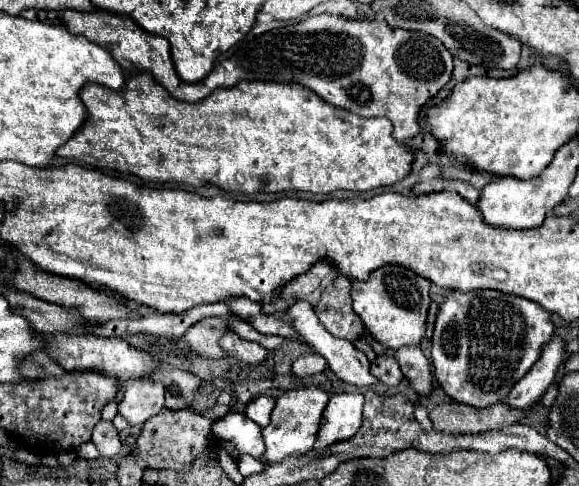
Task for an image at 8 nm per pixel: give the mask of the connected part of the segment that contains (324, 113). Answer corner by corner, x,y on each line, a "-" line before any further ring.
136,72
136,74
126,76
126,86
122,86
122,90
110,90
106,86
90,84
90,86
82,88
80,98
90,114
90,122
86,122
86,126
82,126
82,130
78,130
78,134
74,134
74,138
70,138
70,142
66,142
66,146
58,148
58,156
64,156
68,160
78,160
78,162
84,162
84,164
90,164
96,168
116,170
122,174
130,172
148,182
178,182
178,184
186,184
186,186
214,184
228,192
244,192
244,194
254,194
258,190
264,190
264,192
306,190
306,192
314,192
314,194
330,194
330,192
342,190
342,188
364,192
364,190
372,190
372,188
380,188
380,186
390,186
390,184
406,178
410,174
410,168
414,162
412,148
406,144
400,144
398,140
392,138
392,122
388,118
362,118
362,116
350,114
346,110
336,110
328,102
322,102
322,98
318,98
318,94
314,94
312,90
306,90
304,86
298,86
294,82
262,82
262,80
246,82
246,80
242,80
242,82
238,82
238,86
214,90
210,96
206,96
200,102
180,102
180,100
172,98
150,76
150,72

